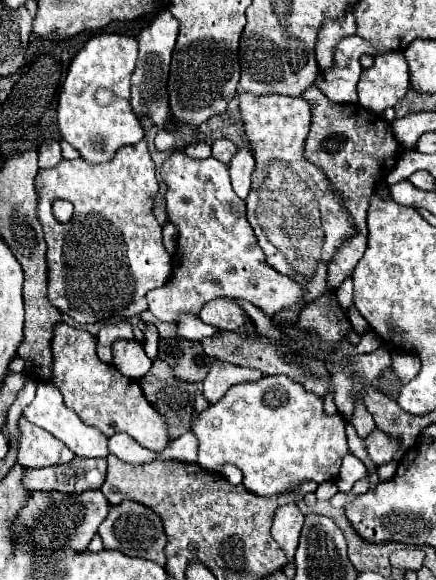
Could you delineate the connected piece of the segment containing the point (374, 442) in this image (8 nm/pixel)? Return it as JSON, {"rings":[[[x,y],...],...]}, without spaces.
{"rings":[[[374,429],[374,431],[364,439],[364,443],[366,443],[368,455],[370,455],[370,459],[374,461],[376,467],[380,467],[380,465],[392,461],[392,459],[396,457],[396,453],[398,453],[398,443],[396,443],[388,433],[378,431],[378,429]]]}

